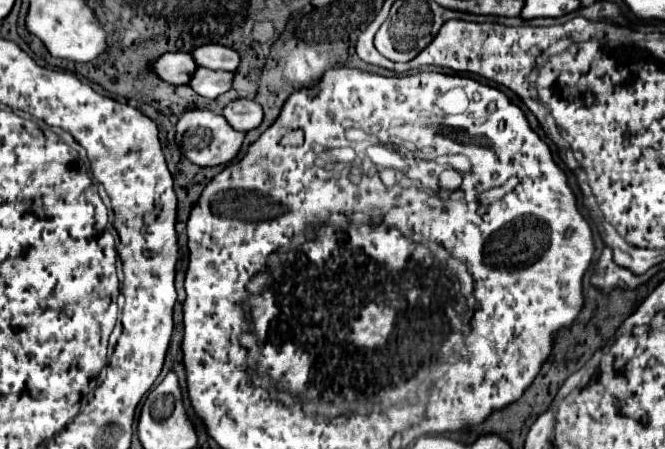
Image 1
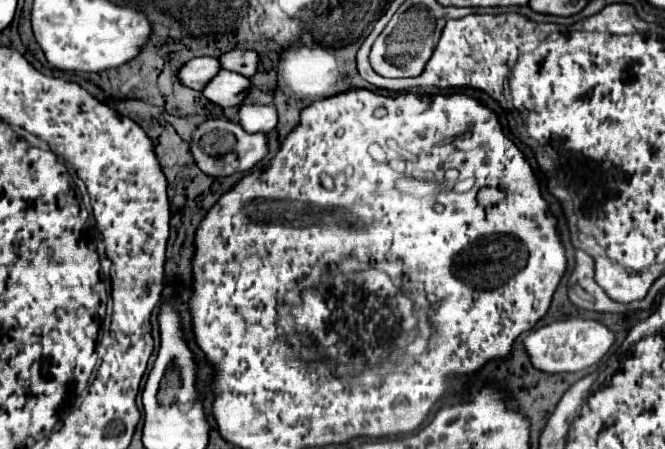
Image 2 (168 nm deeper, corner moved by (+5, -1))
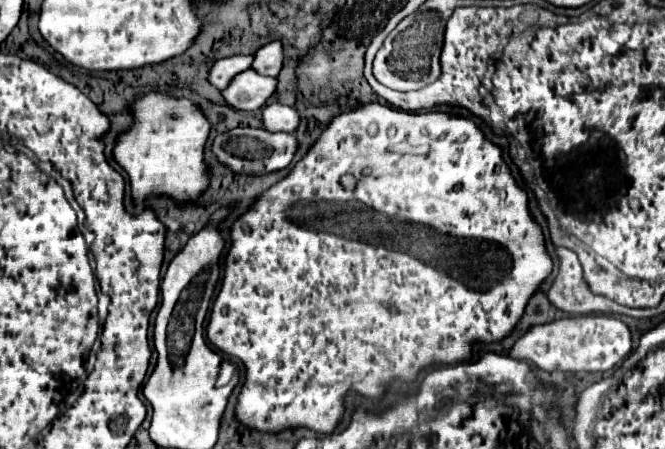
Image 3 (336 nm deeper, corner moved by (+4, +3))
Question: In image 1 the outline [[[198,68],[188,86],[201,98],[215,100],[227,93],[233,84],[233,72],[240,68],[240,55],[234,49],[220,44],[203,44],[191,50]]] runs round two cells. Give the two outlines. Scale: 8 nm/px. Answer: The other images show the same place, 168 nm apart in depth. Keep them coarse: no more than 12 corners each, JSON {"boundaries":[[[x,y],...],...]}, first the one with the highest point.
{"boundaries":[[[220,44],[191,50],[198,66],[235,72],[239,53]],[[198,66],[191,86],[212,101],[231,89],[233,72]]]}

